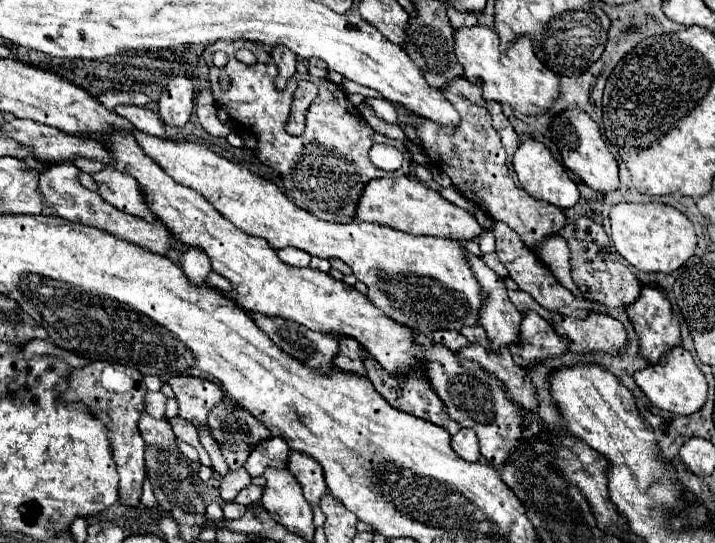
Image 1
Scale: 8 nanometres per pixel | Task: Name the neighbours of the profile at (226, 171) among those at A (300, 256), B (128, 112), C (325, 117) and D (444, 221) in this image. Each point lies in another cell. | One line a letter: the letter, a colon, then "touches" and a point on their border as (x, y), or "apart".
A: touches (297, 248)
B: touches (149, 133)
C: touches (311, 212)
D: touches (407, 232)

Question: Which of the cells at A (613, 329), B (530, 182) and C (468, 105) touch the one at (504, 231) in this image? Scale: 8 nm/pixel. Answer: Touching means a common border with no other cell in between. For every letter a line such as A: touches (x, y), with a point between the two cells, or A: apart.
A: touches (571, 316)
B: apart
C: touches (515, 232)

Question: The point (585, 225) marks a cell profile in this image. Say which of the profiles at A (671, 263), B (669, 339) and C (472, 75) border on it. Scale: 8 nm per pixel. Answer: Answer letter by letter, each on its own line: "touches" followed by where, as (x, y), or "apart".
A: touches (616, 250)
B: touches (636, 298)
C: apart

